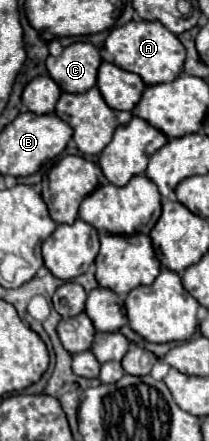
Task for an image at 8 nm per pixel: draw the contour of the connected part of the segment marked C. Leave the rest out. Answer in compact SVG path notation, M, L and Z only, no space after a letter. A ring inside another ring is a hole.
M73 43L63 49L61 55L47 57L49 77L67 93L85 93L95 87L97 69L101 57L95 45L91 43Z

